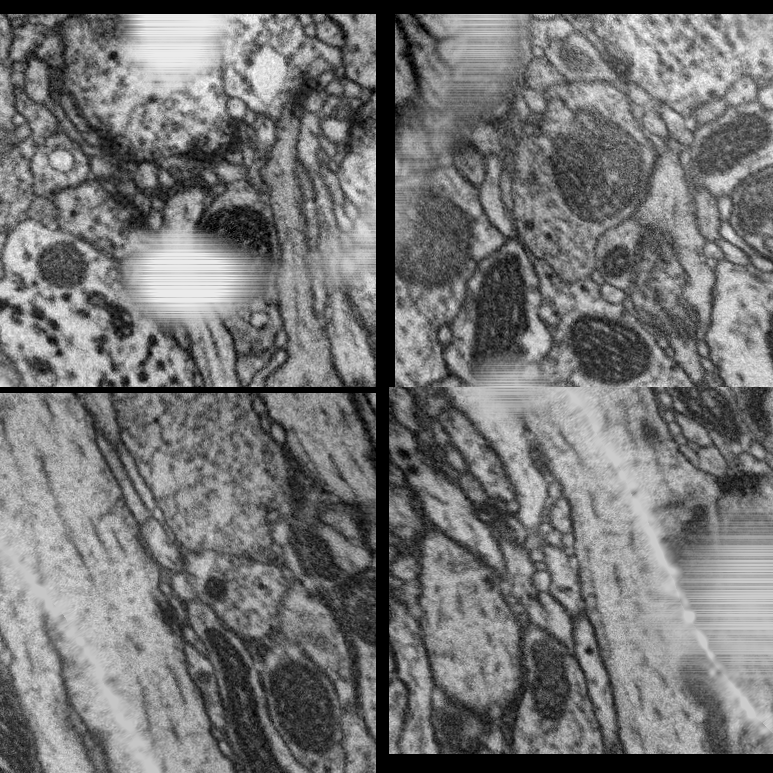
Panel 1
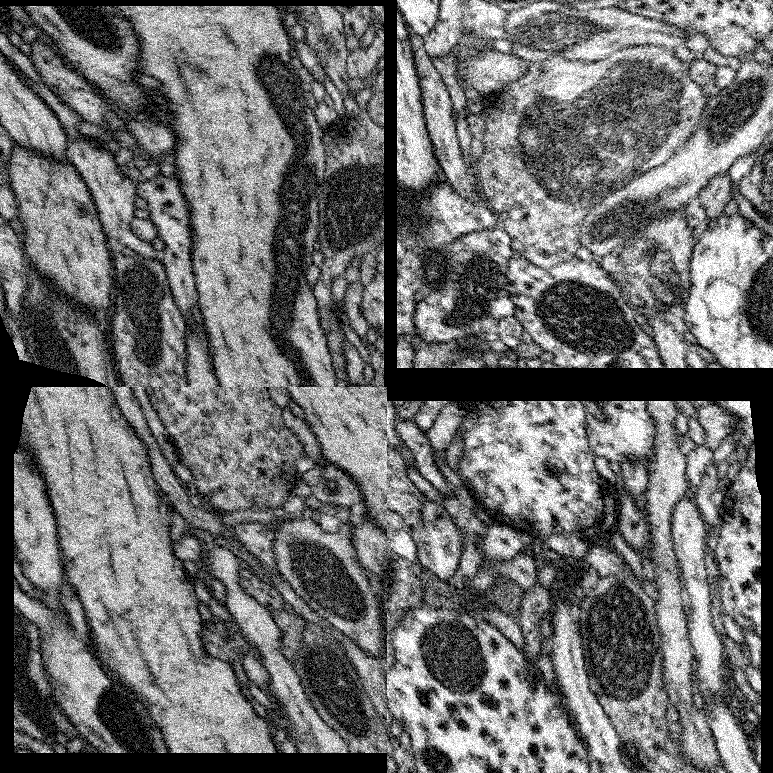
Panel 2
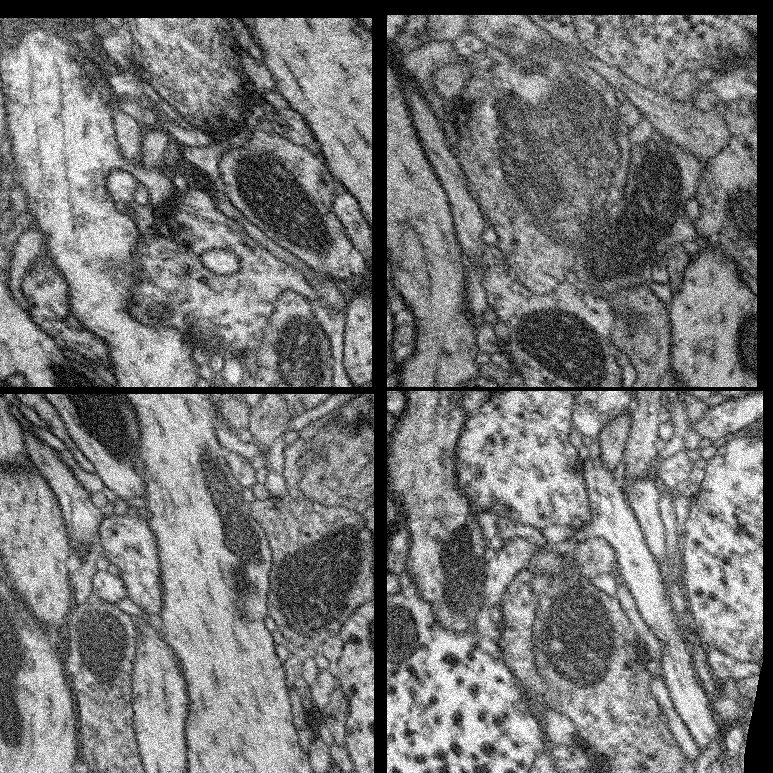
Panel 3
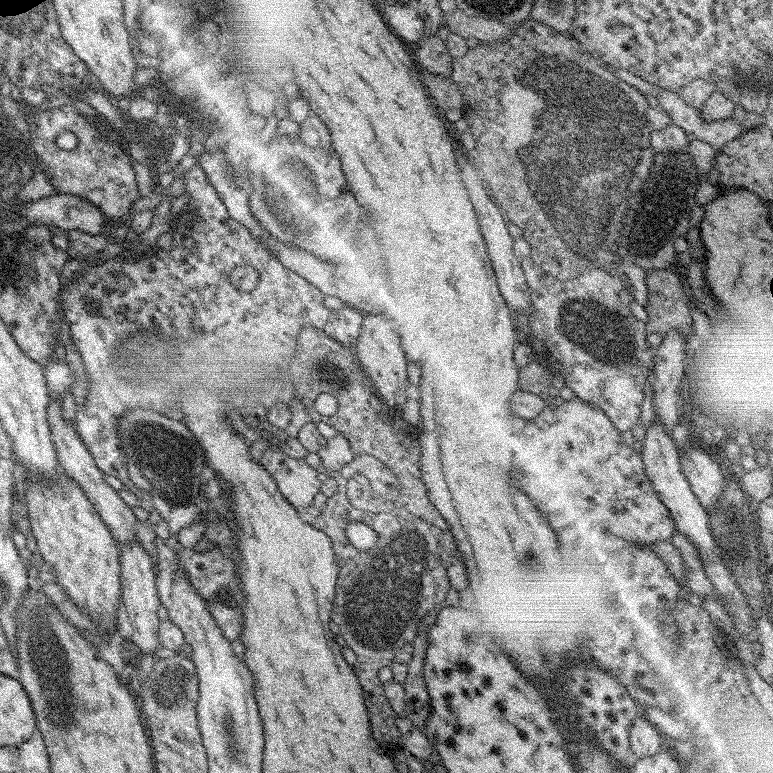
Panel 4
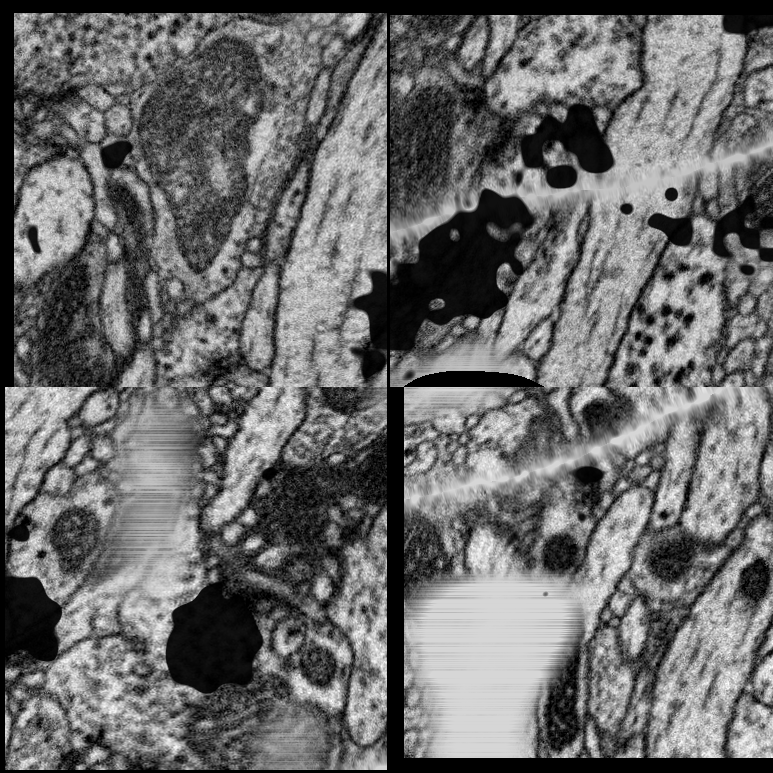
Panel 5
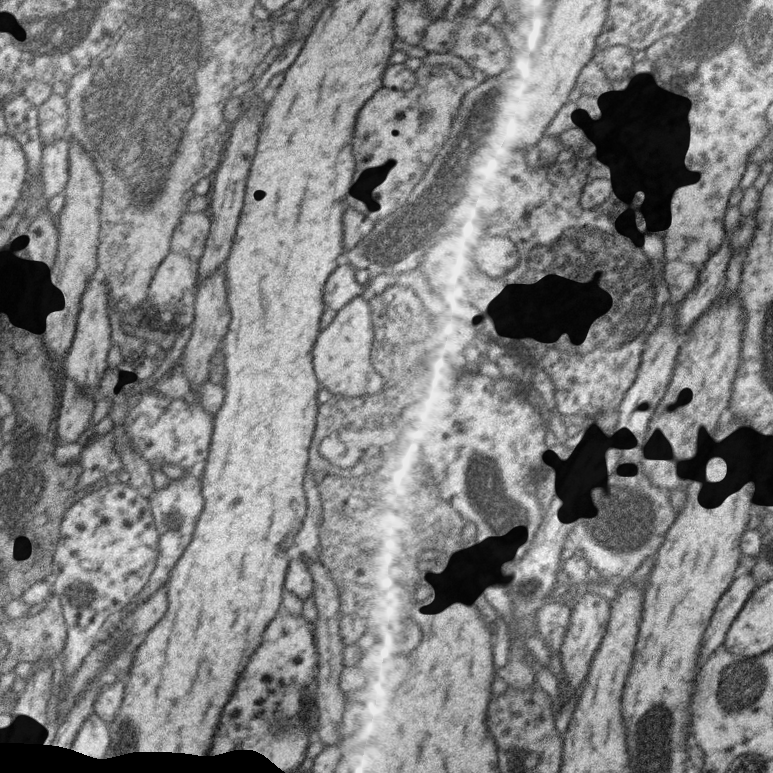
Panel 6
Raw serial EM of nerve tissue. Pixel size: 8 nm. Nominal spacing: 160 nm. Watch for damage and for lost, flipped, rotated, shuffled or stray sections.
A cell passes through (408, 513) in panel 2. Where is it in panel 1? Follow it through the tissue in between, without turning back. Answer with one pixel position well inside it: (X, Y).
(38, 119)

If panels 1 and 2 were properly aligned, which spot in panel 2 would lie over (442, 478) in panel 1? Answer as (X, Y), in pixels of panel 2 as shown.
(23, 112)

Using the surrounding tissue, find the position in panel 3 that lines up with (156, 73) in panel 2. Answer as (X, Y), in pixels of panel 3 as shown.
(121, 427)

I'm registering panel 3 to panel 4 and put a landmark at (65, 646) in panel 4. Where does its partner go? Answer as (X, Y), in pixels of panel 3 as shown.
(3, 584)

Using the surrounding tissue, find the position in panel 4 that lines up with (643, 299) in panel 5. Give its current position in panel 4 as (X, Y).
(520, 703)

